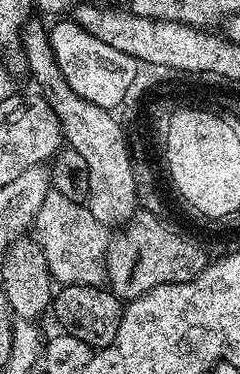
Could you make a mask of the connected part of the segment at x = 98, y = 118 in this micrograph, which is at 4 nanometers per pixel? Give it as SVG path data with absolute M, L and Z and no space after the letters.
M29 21L21 29L19 36L20 50L25 50L25 63L38 83L40 94L51 105L55 117L61 126L64 142L75 153L87 161L87 177L89 178L89 212L107 229L117 229L134 218L129 209L132 206L133 194L139 188L133 184L129 174L128 160L131 157L129 143L125 140L125 131L116 119L114 112L108 107L91 105L91 101L83 101L79 93L75 93L67 81L63 81L63 73L59 73L59 65L55 65L55 57L51 53L49 32L35 21Z

